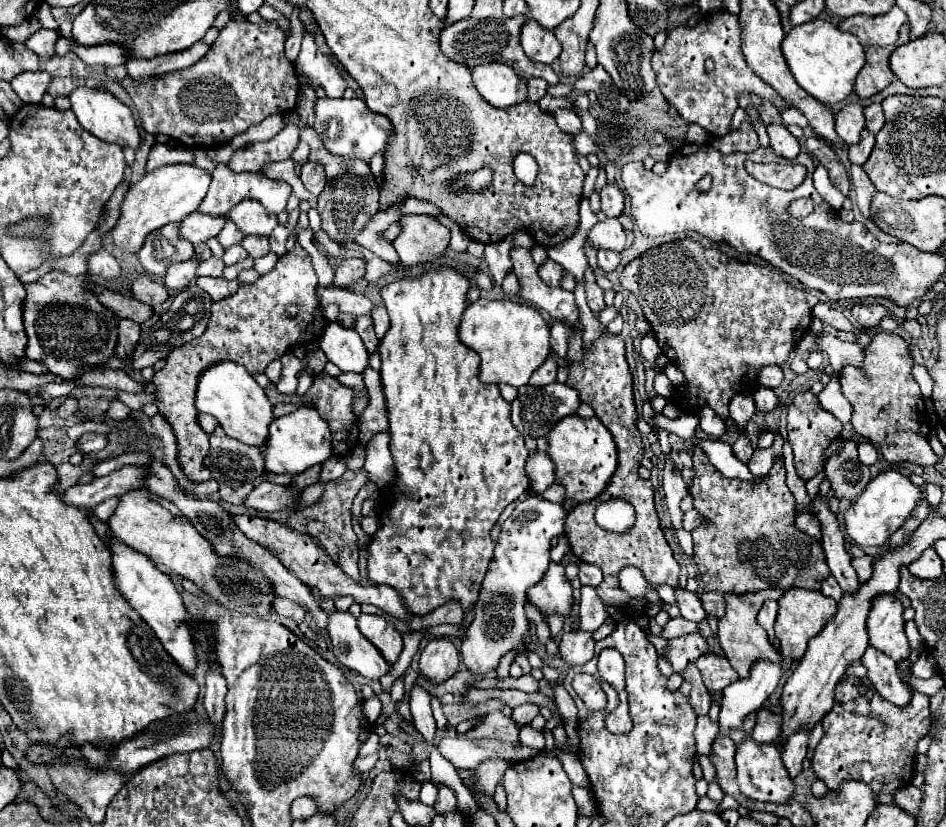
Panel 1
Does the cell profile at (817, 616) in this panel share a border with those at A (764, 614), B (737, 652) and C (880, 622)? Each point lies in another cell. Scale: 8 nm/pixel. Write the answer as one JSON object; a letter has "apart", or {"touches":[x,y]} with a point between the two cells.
{"A":{"touches":[774,623]},"B":{"touches":[780,652]},"C":"apart"}

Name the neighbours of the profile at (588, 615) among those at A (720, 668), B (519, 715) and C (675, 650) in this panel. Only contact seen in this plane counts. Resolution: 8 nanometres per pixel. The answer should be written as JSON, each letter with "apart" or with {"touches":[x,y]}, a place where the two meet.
{"A":"apart","B":"apart","C":"apart"}

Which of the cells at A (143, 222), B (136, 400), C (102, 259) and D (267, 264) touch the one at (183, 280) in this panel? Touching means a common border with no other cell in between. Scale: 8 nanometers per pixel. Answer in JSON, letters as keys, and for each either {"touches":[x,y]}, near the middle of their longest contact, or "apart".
{"A":"apart","B":"apart","C":"apart","D":"apart"}

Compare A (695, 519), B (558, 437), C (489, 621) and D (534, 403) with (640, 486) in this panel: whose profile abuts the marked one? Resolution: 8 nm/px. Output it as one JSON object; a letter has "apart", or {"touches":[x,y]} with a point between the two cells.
{"A":"apart","B":{"touches":[617,457]},"C":{"touches":[564,522]},"D":{"touches":[576,390]}}

